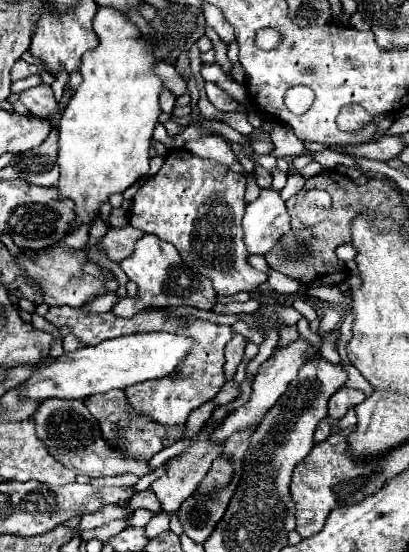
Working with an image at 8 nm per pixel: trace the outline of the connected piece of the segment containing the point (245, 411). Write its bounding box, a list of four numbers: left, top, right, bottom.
[210,339,316,445]

